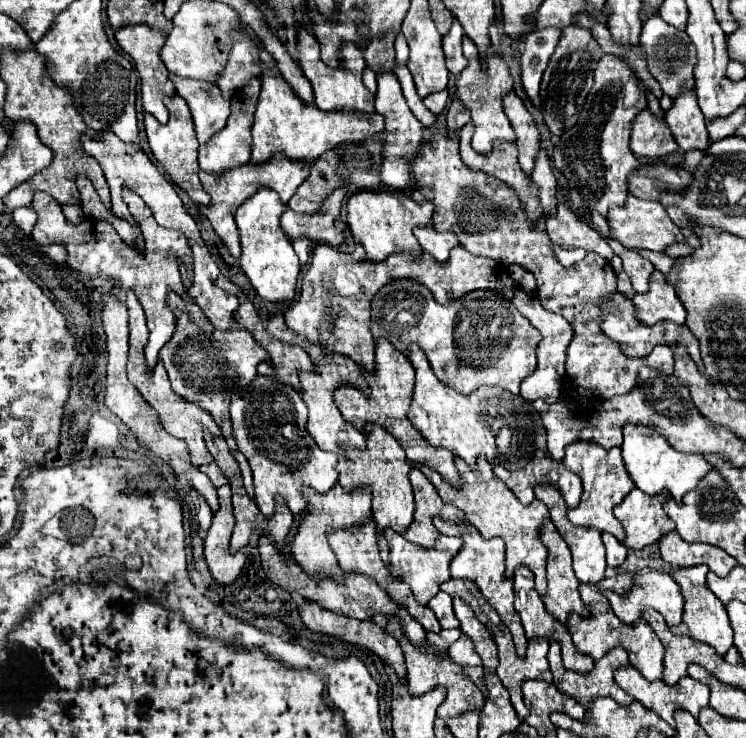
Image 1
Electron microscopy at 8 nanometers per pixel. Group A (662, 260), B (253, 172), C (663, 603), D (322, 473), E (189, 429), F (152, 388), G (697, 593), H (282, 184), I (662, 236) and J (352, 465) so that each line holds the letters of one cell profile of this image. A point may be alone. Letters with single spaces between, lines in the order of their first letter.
A
B H
C
D
E F
G
I
J

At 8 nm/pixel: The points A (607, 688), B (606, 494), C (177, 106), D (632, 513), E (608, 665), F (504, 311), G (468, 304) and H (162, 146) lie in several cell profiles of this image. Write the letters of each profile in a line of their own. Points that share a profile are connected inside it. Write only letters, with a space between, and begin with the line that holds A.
A E
B
C H
D
F G

